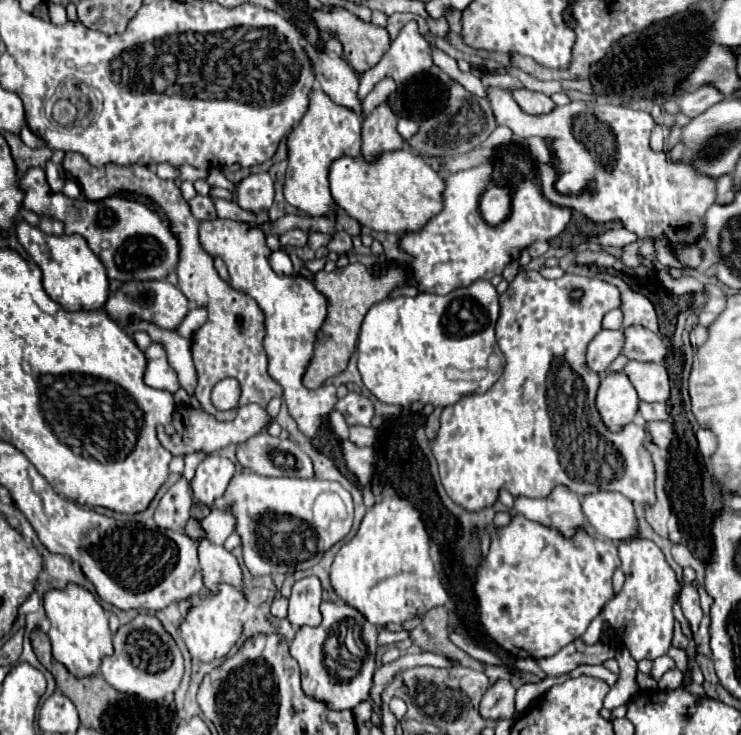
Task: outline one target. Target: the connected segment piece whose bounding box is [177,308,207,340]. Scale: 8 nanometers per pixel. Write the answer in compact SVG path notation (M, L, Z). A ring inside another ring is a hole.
M194 308L188 312L177 332L186 339L191 339L193 334L206 322L207 310L205 308Z

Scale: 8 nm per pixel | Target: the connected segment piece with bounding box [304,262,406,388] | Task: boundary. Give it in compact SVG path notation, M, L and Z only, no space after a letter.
M350 264L346 268L336 268L334 272L316 272L312 278L314 288L326 298L328 304L328 314L326 320L316 336L314 344L314 354L312 360L304 372L304 386L306 388L318 388L322 382L330 376L340 374L348 366L348 358L354 352L358 332L362 326L362 318L366 316L368 308L380 300L384 300L396 286L406 284L406 270L402 270L396 264L388 264L382 272L380 278L374 278L366 266L362 264Z

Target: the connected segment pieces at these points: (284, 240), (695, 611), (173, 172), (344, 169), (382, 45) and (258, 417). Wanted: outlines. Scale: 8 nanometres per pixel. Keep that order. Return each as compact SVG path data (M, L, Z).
M290 230L280 236L282 246L306 246L308 232L306 230Z
M692 582L684 584L684 588L682 588L680 606L682 606L682 612L684 612L684 616L688 618L688 622L692 626L692 632L696 634L698 632L698 624L702 620L702 608L700 608L698 590L696 590L696 586Z
M160 164L156 168L156 174L160 178L168 178L168 180L178 180L180 178L180 170L176 166L170 166L170 164Z
M410 148L382 152L374 162L368 162L362 154L358 158L336 158L328 170L328 182L332 200L356 222L376 232L418 232L442 210L444 180Z
M326 6L326 8L314 8L310 12L316 28L320 32L328 30L344 48L344 56L346 60L352 64L352 68L358 72L358 74L364 74L368 72L370 68L374 68L380 58L384 56L384 52L390 48L390 34L386 28L380 28L372 22L364 22L360 20L356 14L352 14L348 8L342 8L342 6Z
M258 404L242 406L238 416L232 422L216 420L214 416L208 416L208 412L204 412L202 408L176 406L176 412L172 414L174 434L168 436L164 432L164 428L158 428L158 436L160 436L160 444L164 444L164 448L168 448L168 452L172 452L172 456L186 456L186 454L192 454L192 452L202 452L202 454L208 456L208 454L214 454L220 448L228 446L228 444L242 444L250 436L254 436L254 434L262 432L264 428L268 428L270 422L272 422L272 418Z

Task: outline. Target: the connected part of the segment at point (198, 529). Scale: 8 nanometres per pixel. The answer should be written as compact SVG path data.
M190 518L184 526L184 534L198 538L198 558L204 574L204 586L210 592L216 592L218 584L232 584L242 590L242 570L232 552L224 546L216 546L206 538L204 528L196 518Z

